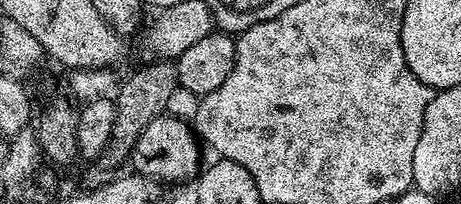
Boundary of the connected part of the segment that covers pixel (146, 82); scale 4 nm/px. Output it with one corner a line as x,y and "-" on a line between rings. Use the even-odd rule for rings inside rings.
152,60
147,64
149,66
134,71
132,78
126,79
121,84
120,91
118,91
119,86
115,91
116,115
114,116
114,128
110,131
108,147
104,149
99,158
95,159
94,164
89,165
92,167
84,174
83,185
85,187
103,186
105,182
109,181
110,174
107,174
104,170
116,170
123,162
125,165
132,157
132,149
138,140
138,136
142,136
142,128
146,128
146,124
150,124
150,120
160,117
161,114
167,111
170,94
178,86
175,65
168,60

